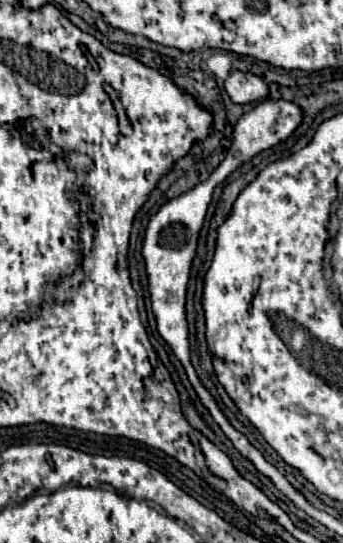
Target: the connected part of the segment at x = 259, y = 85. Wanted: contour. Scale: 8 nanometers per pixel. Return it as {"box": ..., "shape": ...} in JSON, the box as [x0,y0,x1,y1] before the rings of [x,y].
{"box":[224,70,268,104],"shape":[[[240,70],[230,72],[230,76],[224,82],[224,88],[230,100],[236,104],[248,104],[268,96],[268,84],[262,78]]]}

